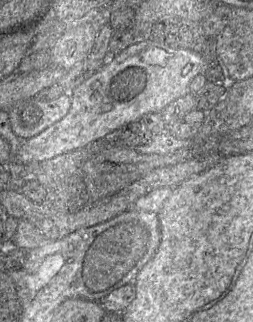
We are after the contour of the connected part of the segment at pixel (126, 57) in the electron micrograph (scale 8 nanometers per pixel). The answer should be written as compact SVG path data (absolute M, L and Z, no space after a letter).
M143 39L112 56L94 75L72 92L66 92L72 95L69 112L40 134L23 141L18 161L27 167L35 167L43 161L86 147L121 129L125 124L142 119L147 113L164 111L170 103L188 94L192 80L198 74L205 74L206 69L207 61L195 51L173 48L163 42Z

